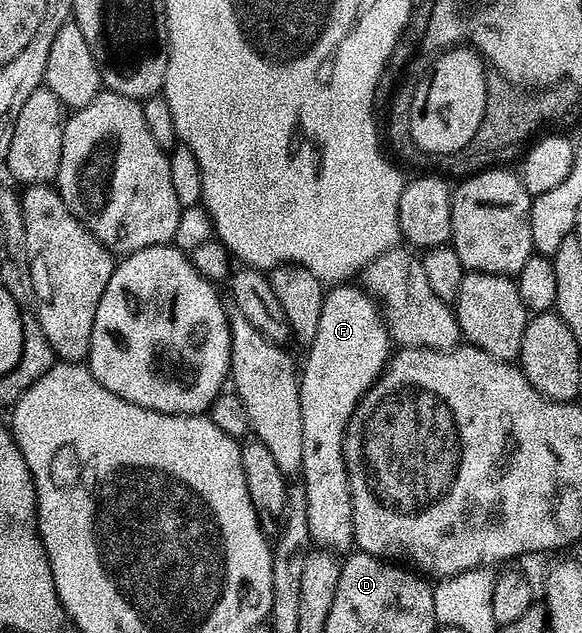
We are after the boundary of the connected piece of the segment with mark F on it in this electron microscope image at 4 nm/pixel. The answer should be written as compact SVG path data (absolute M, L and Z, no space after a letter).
M347 282L331 287L326 292L326 301L322 307L320 314L320 326L316 330L316 338L308 345L310 352L306 356L306 365L301 365L300 379L298 381L298 393L300 394L300 418L304 422L304 458L302 459L302 471L300 473L300 483L306 490L308 498L308 530L310 531L311 541L319 549L332 552L335 554L346 554L355 547L354 543L354 511L352 510L352 494L350 493L350 483L348 482L348 470L344 462L344 450L342 443L346 437L346 427L352 418L352 414L356 410L356 406L362 401L362 396L374 385L374 381L382 375L383 368L386 367L392 355L392 341L390 339L390 331L386 328L386 321L380 311L379 305L373 296L361 287L355 286L353 283Z

